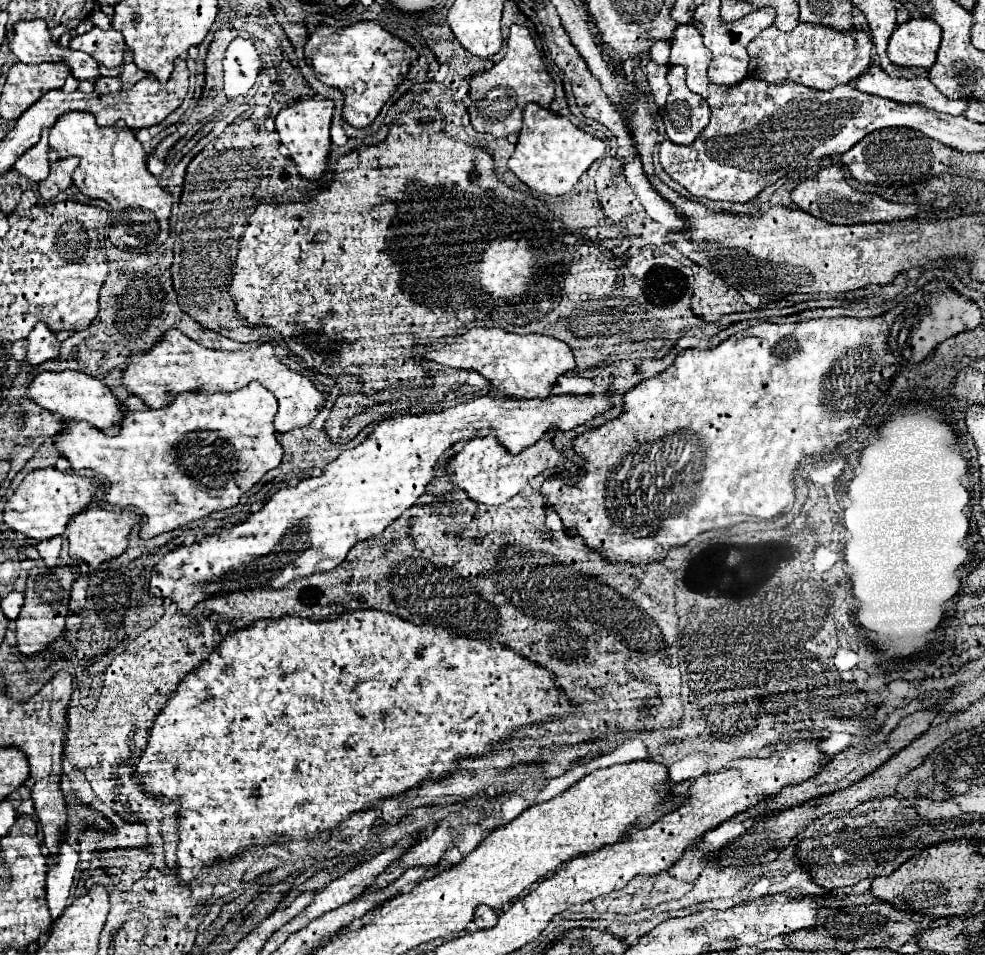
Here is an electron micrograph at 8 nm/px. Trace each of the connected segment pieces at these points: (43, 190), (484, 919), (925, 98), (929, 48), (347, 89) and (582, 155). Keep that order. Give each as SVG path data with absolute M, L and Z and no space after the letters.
M70 156L70 158L62 158L62 160L56 160L52 166L50 166L50 176L38 184L38 190L40 190L40 196L50 200L54 198L58 192L66 190L70 184L72 184L72 172L74 168L78 166L78 158L76 156Z
M480 906L476 910L476 926L482 930L482 928L494 928L494 924L498 922L498 914L494 910L490 910L488 906Z
M870 66L858 78L856 88L860 92L888 98L894 102L922 104L926 108L932 108L936 112L944 112L950 116L960 116L966 110L964 100L948 100L928 78L912 80L892 78L880 66Z
M924 16L910 18L890 36L888 56L902 68L928 70L936 62L940 48L940 26Z
M358 22L348 28L316 26L316 32L310 34L304 46L304 60L316 70L320 82L344 94L342 118L354 128L366 128L374 122L416 58L418 54L412 46L392 36L376 22Z
M528 104L524 108L524 128L518 136L516 150L508 160L508 168L530 190L550 196L562 196L576 186L580 176L598 158L604 156L604 150L606 144L602 140L578 130L568 118L552 114L538 104Z

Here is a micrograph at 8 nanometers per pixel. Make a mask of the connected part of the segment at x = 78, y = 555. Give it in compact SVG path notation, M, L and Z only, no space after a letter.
M90 506L86 512L72 516L68 524L66 536L70 542L70 558L84 560L86 564L90 564L90 568L98 568L102 562L118 558L120 554L126 552L128 536L138 522L140 522L140 516L128 510L114 512L114 510L104 510L100 506Z

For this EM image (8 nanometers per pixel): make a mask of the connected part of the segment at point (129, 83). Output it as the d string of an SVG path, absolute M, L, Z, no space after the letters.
M126 52L126 56L124 56L124 66L122 66L122 74L120 74L120 78L122 78L122 90L128 90L128 88L132 88L138 80L142 80L146 76L146 72L144 70L140 70L136 64L134 64L134 60L132 60L132 52Z

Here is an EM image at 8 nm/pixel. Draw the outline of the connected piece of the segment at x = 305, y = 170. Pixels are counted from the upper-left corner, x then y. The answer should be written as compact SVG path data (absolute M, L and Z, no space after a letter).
M308 98L298 100L280 110L276 116L276 130L280 142L290 150L290 160L296 164L298 174L308 182L318 182L328 172L328 154L330 154L330 122L332 122L334 102L330 98Z

